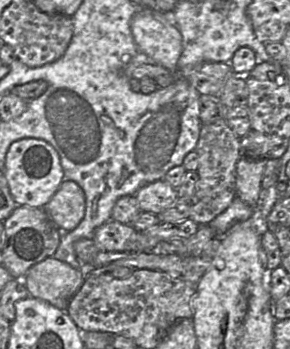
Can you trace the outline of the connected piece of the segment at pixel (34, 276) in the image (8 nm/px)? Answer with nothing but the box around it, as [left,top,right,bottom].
[23,256,84,310]

